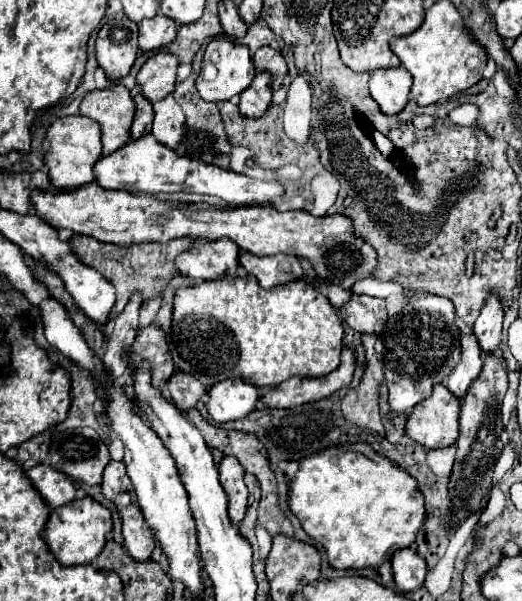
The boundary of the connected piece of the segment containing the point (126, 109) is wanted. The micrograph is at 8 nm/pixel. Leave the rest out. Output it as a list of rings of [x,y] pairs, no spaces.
[[[112,83],[108,89],[88,93],[80,105],[80,111],[100,123],[104,155],[114,153],[130,141],[130,127],[136,109],[134,99],[124,85]]]

